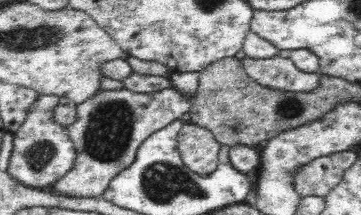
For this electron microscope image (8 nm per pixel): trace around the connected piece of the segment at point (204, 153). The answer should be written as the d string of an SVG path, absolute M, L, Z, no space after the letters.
M187 122L178 135L178 150L184 164L199 175L209 175L217 169L222 145L205 127Z

